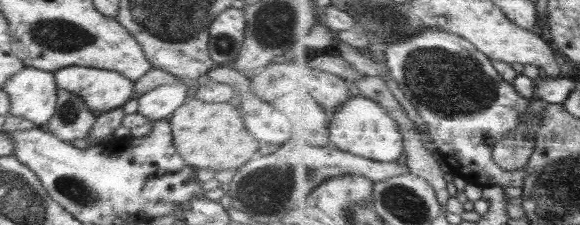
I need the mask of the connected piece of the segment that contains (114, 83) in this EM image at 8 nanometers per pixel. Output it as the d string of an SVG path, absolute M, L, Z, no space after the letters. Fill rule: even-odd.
M64 66L53 74L58 88L78 95L97 114L122 108L133 99L134 82L116 71Z

